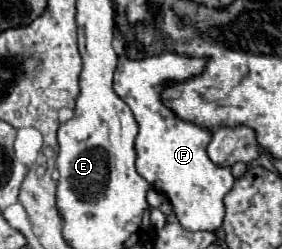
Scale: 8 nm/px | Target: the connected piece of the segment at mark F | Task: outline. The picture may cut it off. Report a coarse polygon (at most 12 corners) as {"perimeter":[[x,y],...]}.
{"perimeter":[[176,53],[122,55],[114,91],[138,121],[136,169],[188,231],[220,229],[230,167],[210,131],[160,101],[204,71]]}

